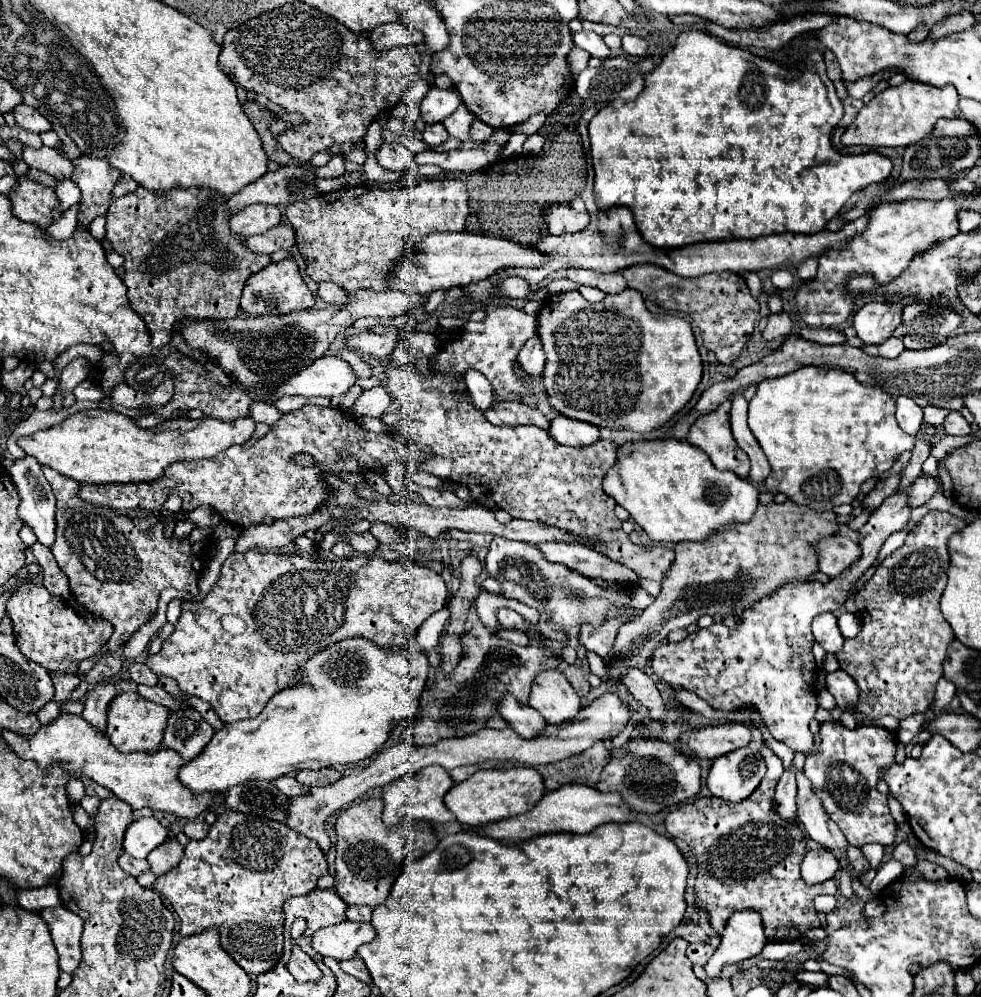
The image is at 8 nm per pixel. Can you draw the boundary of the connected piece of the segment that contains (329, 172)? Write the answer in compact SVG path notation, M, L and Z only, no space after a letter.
M337 154L333 156L325 166L320 168L311 168L315 172L315 176L319 178L331 178L331 176L343 176L345 174L344 160L346 159L344 154Z

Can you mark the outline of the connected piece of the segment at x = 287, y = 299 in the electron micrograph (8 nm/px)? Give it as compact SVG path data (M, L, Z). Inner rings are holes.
M285 258L281 262L269 264L267 268L263 268L261 272L253 274L243 288L243 296L241 296L241 308L245 312L251 312L255 316L263 316L263 314L287 314L293 310L307 310L315 304L315 296L311 294L311 290L307 288L307 284L303 282L297 262L293 258Z

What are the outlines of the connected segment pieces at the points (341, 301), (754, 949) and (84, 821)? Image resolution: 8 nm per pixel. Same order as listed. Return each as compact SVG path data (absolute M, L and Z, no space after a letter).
M321 282L319 284L319 290L317 290L317 296L325 302L325 304L337 304L337 306L345 306L345 302L349 302L349 294L333 284L333 282Z
M743 910L727 920L721 934L721 946L715 950L711 960L705 964L709 978L721 978L721 968L737 964L761 952L767 938L763 934L761 916L755 910Z
M79 805L72 806L73 818L76 824L81 829L92 828L94 821L90 818L87 812Z

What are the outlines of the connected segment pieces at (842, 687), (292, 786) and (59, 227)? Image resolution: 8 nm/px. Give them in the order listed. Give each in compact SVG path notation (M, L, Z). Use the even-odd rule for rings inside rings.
M845 670L827 674L827 690L835 696L839 708L845 708L847 704L857 702L857 696L859 696L857 682L849 674L845 674Z
M281 776L277 778L275 782L275 788L281 790L285 796L299 796L299 794L307 794L309 788L307 786L301 786L293 776Z
M79 202L73 204L71 208L67 208L67 210L63 212L63 216L57 218L57 220L47 228L47 232L49 232L53 238L57 238L57 240L69 238L69 236L75 232L75 228L77 228L77 210L81 210L81 204L79 204Z

